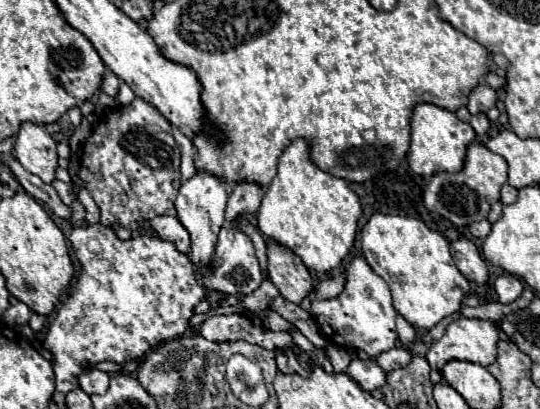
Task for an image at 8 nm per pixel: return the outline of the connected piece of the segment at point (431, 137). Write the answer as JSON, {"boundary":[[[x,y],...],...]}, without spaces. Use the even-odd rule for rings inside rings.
{"boundary":[[[423,102],[413,108],[411,116],[411,144],[409,144],[409,166],[415,174],[433,176],[437,172],[459,172],[463,168],[465,150],[477,138],[471,124],[459,120],[455,112]]]}

